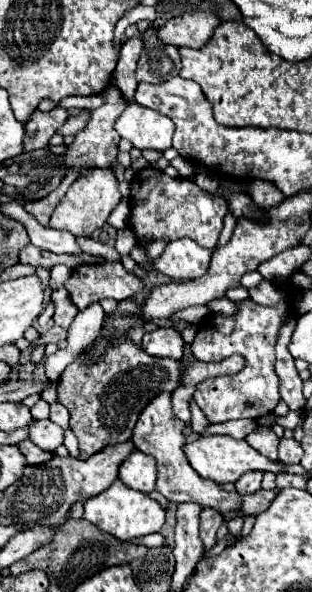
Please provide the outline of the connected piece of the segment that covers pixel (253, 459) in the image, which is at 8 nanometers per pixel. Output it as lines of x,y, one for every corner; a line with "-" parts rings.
213,435
213,437
201,437
193,443
185,445
185,453
187,459
191,463
191,467
205,479
215,481
217,485
227,485
227,483
235,483
243,473
247,471
261,471
261,473
283,473
283,465
279,461
271,461
267,457
263,457
259,451
255,451
247,441
237,441
233,437
227,435

